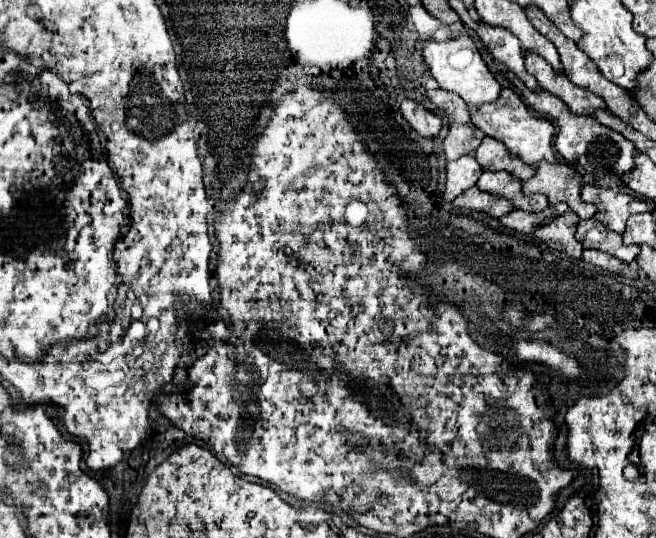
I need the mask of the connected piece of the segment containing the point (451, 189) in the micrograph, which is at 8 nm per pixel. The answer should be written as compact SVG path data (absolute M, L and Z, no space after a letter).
M464 155L456 161L450 161L446 167L448 179L446 179L444 201L454 201L462 191L474 187L482 171L484 169L480 169L480 163L476 161L474 155Z

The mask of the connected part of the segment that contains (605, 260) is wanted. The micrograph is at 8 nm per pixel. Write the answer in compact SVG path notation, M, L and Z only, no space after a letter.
M584 249L582 253L582 259L596 265L596 267L602 267L606 271L612 271L612 273L618 273L620 269L624 269L624 261L608 255L608 253L602 253L602 251L596 251L596 249Z

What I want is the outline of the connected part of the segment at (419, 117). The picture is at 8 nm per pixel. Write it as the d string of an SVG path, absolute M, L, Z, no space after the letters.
M406 99L402 101L400 105L400 111L404 115L404 119L410 123L410 127L420 133L422 137L436 137L442 129L442 117L428 111L424 105L412 101L412 99Z

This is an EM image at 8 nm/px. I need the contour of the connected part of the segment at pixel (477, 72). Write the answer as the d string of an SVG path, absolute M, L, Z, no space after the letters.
M466 35L460 39L446 41L446 43L428 41L424 45L424 61L428 63L432 77L440 83L440 87L444 91L458 93L470 107L480 107L480 105L496 101L496 97L500 97L500 89L502 89L500 83L488 71L486 63L482 61L482 57L474 45L474 41Z

